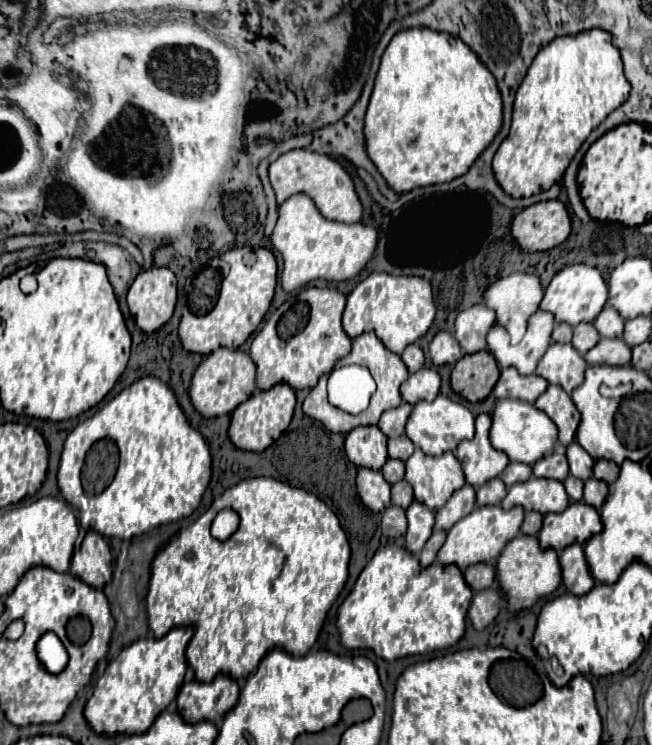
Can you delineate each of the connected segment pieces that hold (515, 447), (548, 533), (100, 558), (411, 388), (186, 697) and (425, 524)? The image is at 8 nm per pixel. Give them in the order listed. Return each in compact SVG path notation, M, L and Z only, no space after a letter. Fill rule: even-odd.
M504 398L496 402L496 408L492 412L492 428L490 428L490 442L496 450L504 452L512 462L524 462L534 464L544 454L552 454L558 446L558 428L552 422L552 418L538 410L534 404L524 400L512 400Z
M572 502L564 512L544 516L538 540L542 548L554 548L560 552L570 544L584 544L600 530L602 520L598 510L584 502Z
M88 532L80 549L72 557L69 572L90 584L103 589L112 579L111 548L96 532Z
M422 368L408 376L408 380L400 386L400 394L408 404L416 404L420 400L432 402L440 390L440 376L434 368Z
M226 674L216 676L212 682L188 682L178 694L178 712L188 722L220 722L238 702L240 686Z
M412 502L412 506L406 510L408 516L408 532L406 532L406 548L418 556L424 548L426 540L432 534L434 528L434 512L428 510L422 502Z

